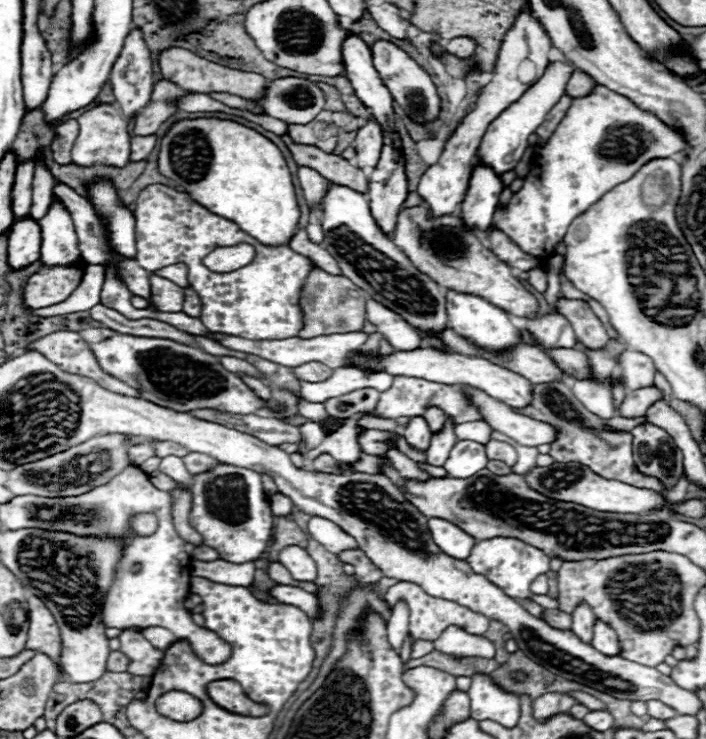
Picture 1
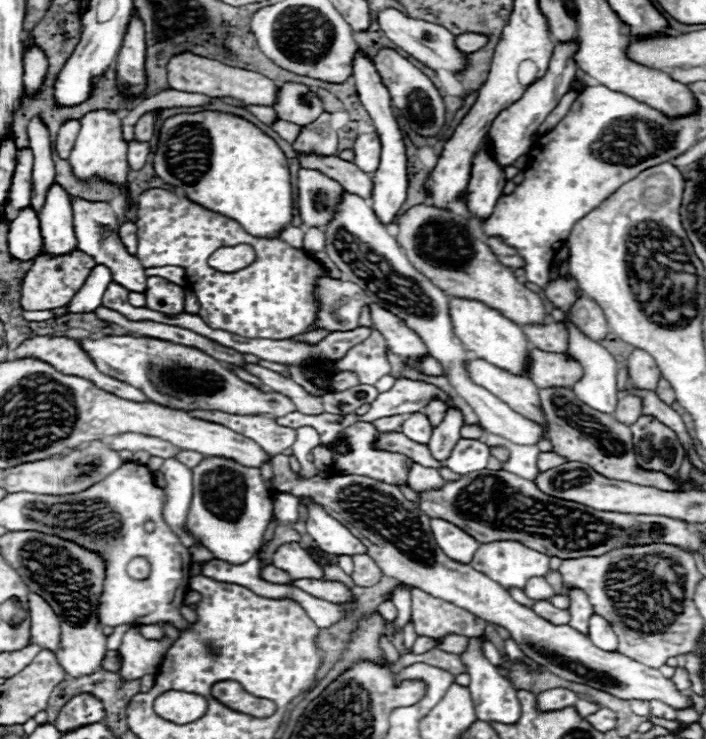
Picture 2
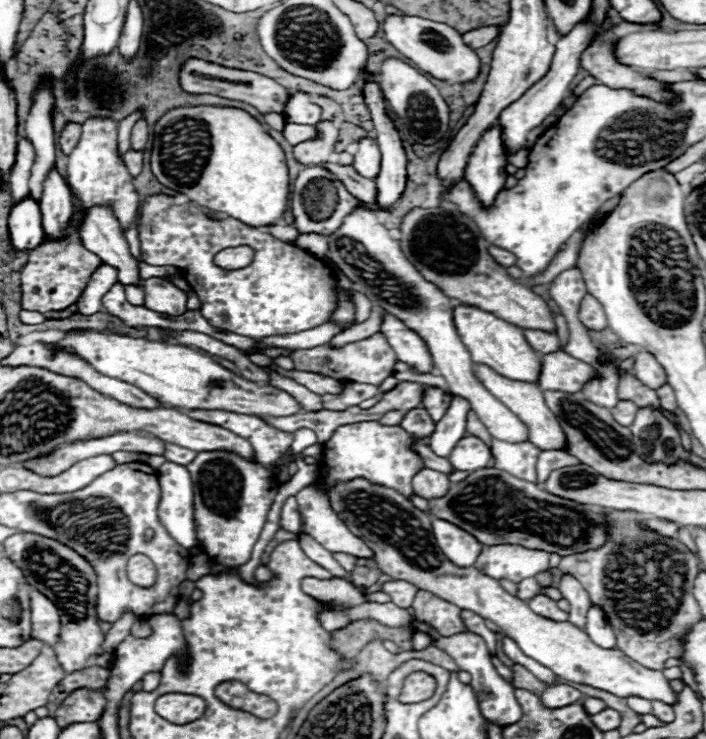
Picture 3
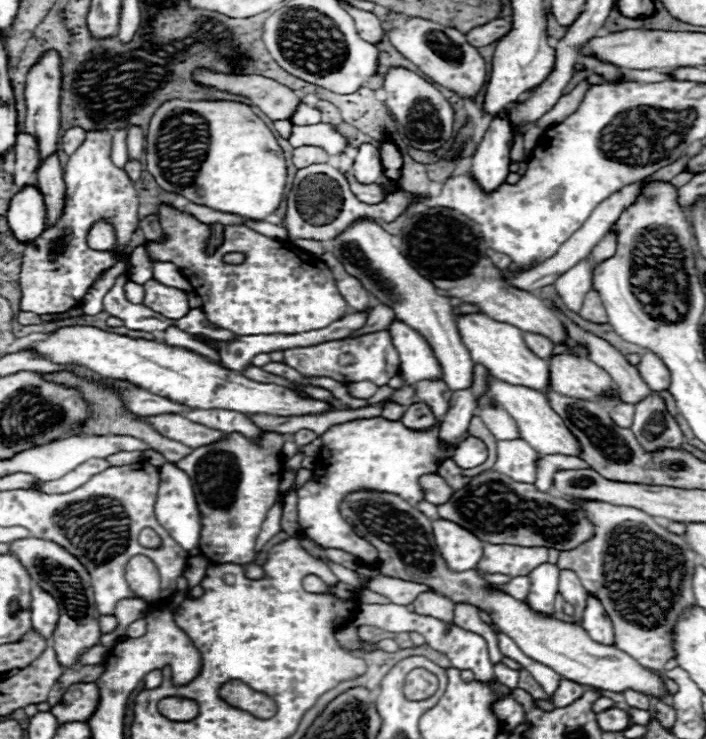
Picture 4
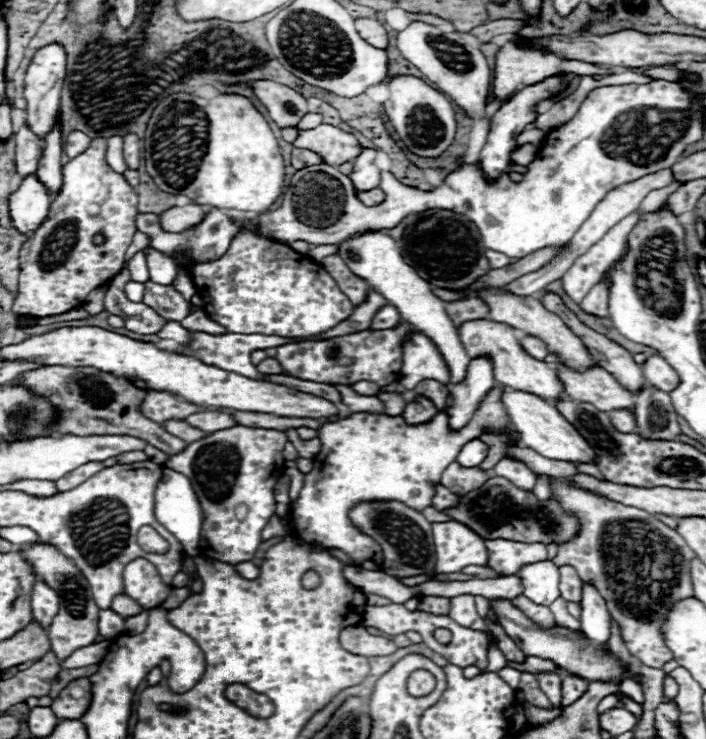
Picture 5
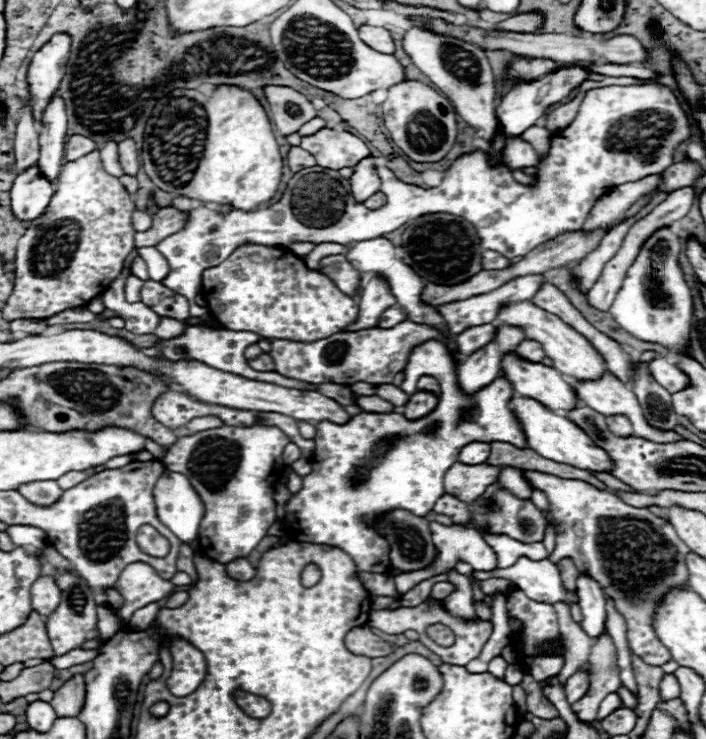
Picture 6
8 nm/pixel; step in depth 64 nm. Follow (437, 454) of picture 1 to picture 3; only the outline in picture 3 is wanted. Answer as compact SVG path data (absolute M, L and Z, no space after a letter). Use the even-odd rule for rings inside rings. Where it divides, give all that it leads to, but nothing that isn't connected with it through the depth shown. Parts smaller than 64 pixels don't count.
M454 396L450 402L444 420L436 422L436 428L430 438L430 448L434 454L448 458L454 446L466 436L466 420L470 412L470 402L462 396Z

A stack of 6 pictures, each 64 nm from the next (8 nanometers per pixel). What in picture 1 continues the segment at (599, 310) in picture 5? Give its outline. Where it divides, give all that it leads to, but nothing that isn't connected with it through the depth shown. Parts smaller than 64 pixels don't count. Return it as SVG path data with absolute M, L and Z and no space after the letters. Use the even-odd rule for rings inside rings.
M560 298L556 302L556 306L558 306L558 312L572 324L572 328L576 332L576 338L584 346L588 346L592 350L606 346L606 342L608 342L606 328L602 326L602 322L592 312L592 308L590 308L590 304L586 300Z

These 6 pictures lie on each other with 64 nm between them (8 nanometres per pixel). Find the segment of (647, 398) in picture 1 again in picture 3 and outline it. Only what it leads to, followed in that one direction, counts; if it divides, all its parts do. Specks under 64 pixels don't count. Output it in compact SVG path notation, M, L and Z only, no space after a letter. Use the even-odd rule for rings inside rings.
M620 400L620 402L610 410L612 418L614 418L620 426L630 426L630 424L634 422L636 412L638 412L638 406L632 404L632 402L624 402L624 400Z

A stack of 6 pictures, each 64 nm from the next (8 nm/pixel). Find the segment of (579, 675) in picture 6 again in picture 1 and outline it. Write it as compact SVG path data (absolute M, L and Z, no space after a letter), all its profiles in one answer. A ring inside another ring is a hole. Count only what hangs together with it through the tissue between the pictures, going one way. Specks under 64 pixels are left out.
M546 692L534 700L534 716L542 722L560 712L568 712L572 704L576 704L576 700L566 692Z

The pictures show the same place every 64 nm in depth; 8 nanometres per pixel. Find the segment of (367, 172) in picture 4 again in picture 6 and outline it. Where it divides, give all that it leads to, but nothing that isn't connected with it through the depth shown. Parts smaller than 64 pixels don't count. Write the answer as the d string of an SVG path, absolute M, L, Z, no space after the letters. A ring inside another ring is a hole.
M374 156L364 158L356 166L356 170L354 170L352 178L350 178L350 188L352 188L352 196L356 198L356 202L364 202L372 194L380 192L380 178L376 174Z

